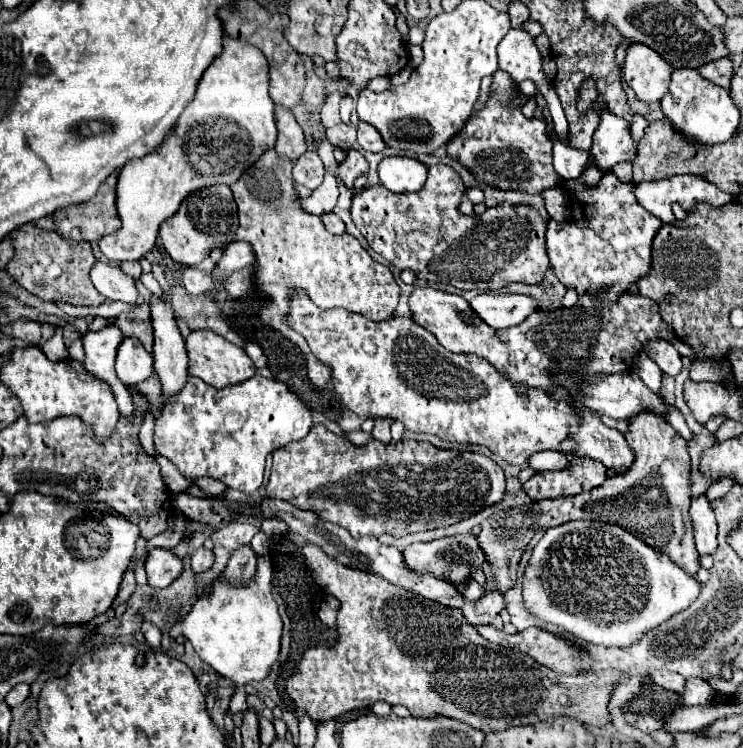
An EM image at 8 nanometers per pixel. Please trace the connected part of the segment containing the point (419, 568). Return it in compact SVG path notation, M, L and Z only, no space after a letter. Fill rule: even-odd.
M474 534L448 536L432 542L414 542L408 548L404 548L402 556L404 556L404 564L408 564L412 572L416 574L430 572L436 578L444 578L450 584L466 582L468 578L472 578L472 574L478 568L482 568L482 564L486 564L486 554L482 554L482 548L478 548L478 540Z

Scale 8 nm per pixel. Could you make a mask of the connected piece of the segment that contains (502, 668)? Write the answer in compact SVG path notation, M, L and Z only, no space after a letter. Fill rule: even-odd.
M308 544L302 548L306 566L310 568L314 580L324 592L340 600L338 610L338 644L336 646L313 646L304 653L298 670L288 678L286 692L296 700L296 718L308 714L316 724L338 718L352 710L362 710L374 706L378 700L388 704L406 706L416 718L448 716L466 722L482 732L504 730L508 726L534 724L540 720L550 720L550 716L570 716L582 720L588 726L610 724L608 704L616 690L616 684L626 678L620 670L602 672L580 672L580 674L556 674L526 654L490 644L478 630L468 624L462 610L446 608L434 600L426 600L416 592L398 588L374 572L348 568L330 556L326 556L318 546Z

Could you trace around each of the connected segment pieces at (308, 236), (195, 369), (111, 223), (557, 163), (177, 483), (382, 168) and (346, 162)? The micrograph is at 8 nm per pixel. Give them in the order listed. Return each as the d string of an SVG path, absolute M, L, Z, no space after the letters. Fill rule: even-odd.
M268 150L262 158L258 158L258 162L250 166L230 188L234 192L240 222L234 242L248 242L256 256L252 280L254 290L260 294L260 298L256 298L258 316L274 332L284 334L300 346L306 356L306 368L312 384L316 388L326 388L330 382L330 370L314 358L306 340L298 332L286 328L286 288L304 288L312 302L324 310L346 308L366 316L368 320L380 322L394 314L400 300L400 286L392 272L372 260L354 236L348 232L342 236L326 232L322 220L302 208L292 180L292 162L280 158L274 150Z
M212 330L190 332L186 338L186 350L188 350L188 358L190 358L190 366L188 366L190 376L204 380L206 384L210 384L218 390L224 386L230 386L230 384L240 384L256 374L256 366L248 358L248 354L240 346L224 340L220 334L212 332Z
M118 172L110 174L102 182L98 194L92 200L88 200L86 204L72 204L68 208L56 210L50 216L52 222L54 222L54 230L58 230L64 240L74 240L74 242L96 242L102 236L116 232L120 228L120 218L118 218L116 206L114 206L114 200L116 200L116 178L118 178Z
M556 141L553 146L553 166L564 180L578 178L584 172L588 156L590 152L570 148L570 146L561 144L560 141Z
M154 456L154 460L158 462L158 466L162 468L162 478L164 478L164 482L166 482L166 486L172 490L172 492L184 492L186 488L188 488L188 484L190 484L190 480L186 480L176 468L174 468L174 464L170 462L170 460L166 460L164 456Z
M386 156L378 166L378 176L382 186L390 192L404 194L404 192L418 192L426 182L428 168L412 158L400 156Z
M346 150L346 158L338 162L336 176L342 180L346 188L354 188L354 180L368 171L368 160L358 150Z

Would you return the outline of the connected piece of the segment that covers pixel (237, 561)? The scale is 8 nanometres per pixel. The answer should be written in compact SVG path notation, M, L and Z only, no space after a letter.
M240 546L228 560L228 566L220 572L220 576L232 586L246 586L256 576L256 554L252 554L250 546Z

